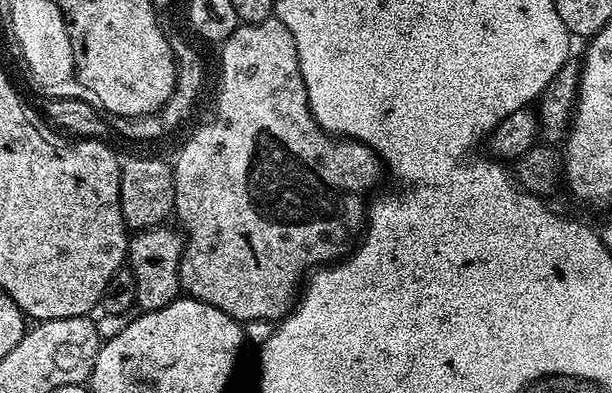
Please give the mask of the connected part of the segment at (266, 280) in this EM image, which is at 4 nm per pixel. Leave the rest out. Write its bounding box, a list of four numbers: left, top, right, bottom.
[174,19,382,323]

